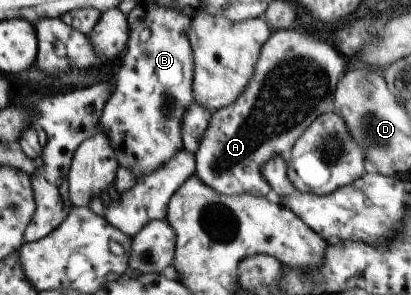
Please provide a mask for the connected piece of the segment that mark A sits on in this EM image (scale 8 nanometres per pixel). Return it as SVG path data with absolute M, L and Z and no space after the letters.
M293 29L272 31L265 44L261 46L259 58L253 68L253 76L249 77L245 90L235 98L233 104L227 104L211 113L209 126L203 132L195 160L195 176L217 194L238 195L249 194L257 198L272 197L269 184L261 176L263 164L273 156L286 156L293 143L301 133L320 114L330 112L333 108L333 92L339 77L347 64L346 59L338 50L333 50L325 41L311 38L311 35L295 32Z

